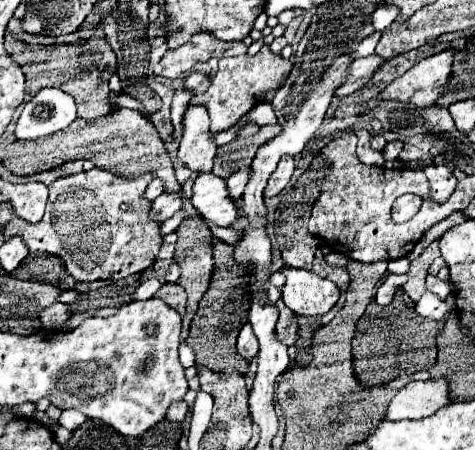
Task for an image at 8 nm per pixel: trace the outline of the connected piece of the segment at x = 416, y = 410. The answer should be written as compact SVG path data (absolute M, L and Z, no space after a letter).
M444 379L438 381L410 381L388 403L384 417L388 421L400 419L418 419L426 415L434 415L440 407L448 405L448 383Z

